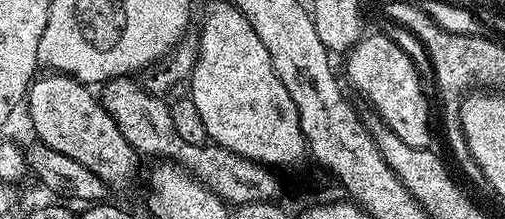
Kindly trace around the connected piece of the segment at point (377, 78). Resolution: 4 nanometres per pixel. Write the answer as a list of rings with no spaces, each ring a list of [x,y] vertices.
[[[369,35],[359,39],[345,56],[345,82],[350,82],[374,106],[374,111],[378,114],[375,116],[390,127],[392,133],[400,137],[400,141],[413,147],[429,148],[430,107],[422,92],[422,79],[418,76],[409,53],[386,35]]]

